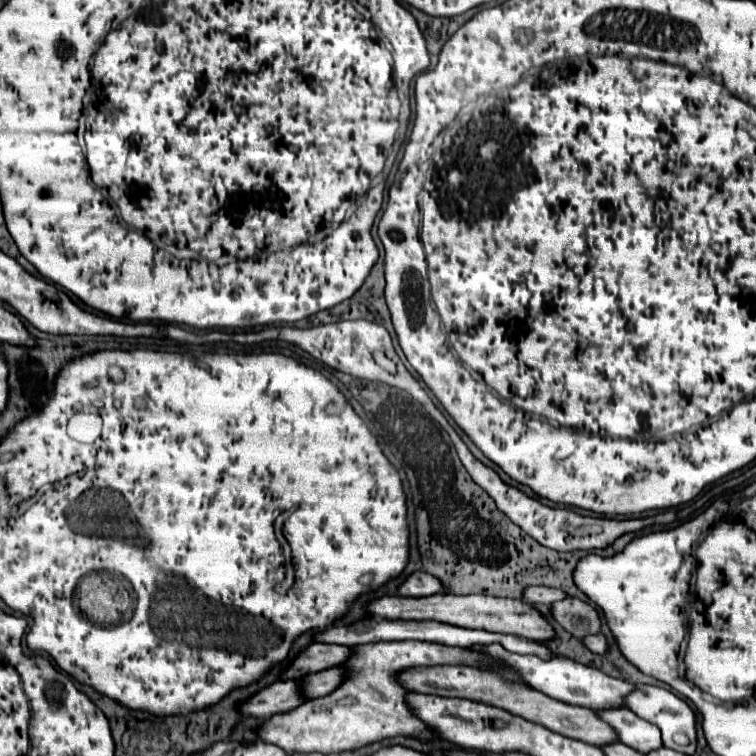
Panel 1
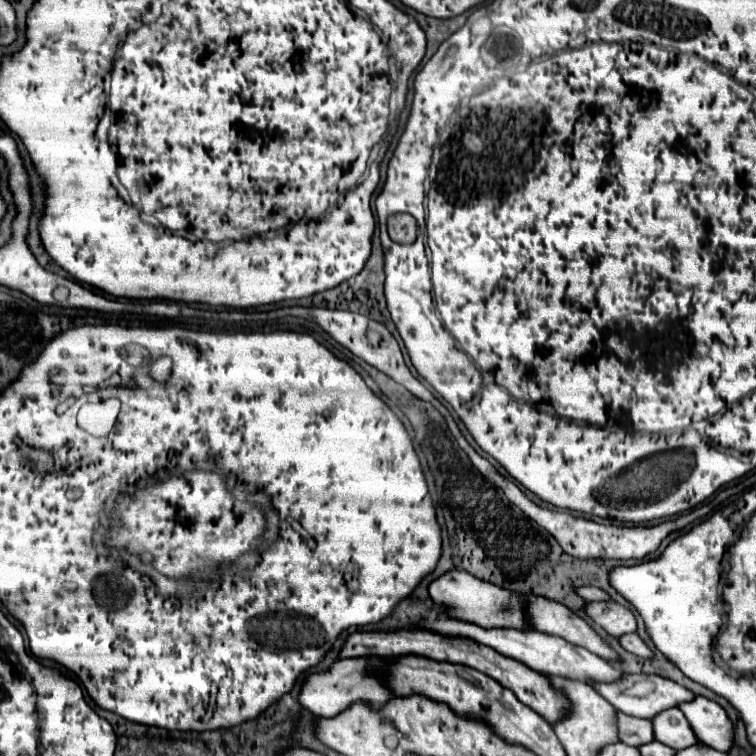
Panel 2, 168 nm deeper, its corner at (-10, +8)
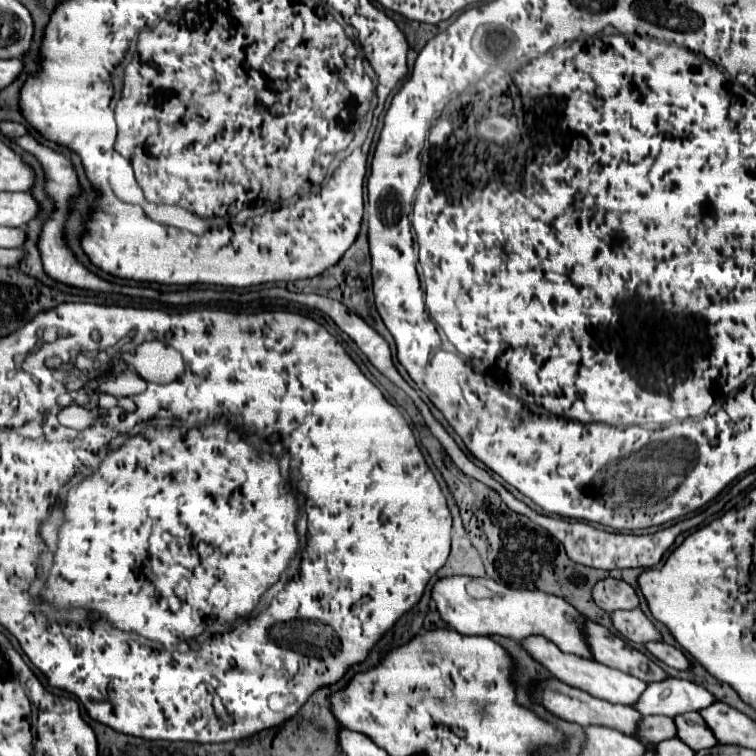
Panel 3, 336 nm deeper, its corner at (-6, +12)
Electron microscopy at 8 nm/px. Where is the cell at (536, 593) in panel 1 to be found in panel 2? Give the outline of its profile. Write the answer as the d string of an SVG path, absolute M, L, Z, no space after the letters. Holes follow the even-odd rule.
M582 586L582 588L576 588L576 594L582 596L584 600L610 600L608 594L596 586Z

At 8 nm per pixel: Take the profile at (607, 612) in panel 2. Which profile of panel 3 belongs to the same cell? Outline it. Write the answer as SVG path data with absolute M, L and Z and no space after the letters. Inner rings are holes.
M636 608L636 612L614 612L612 622L616 630L634 644L662 642L660 630L644 616L640 608Z

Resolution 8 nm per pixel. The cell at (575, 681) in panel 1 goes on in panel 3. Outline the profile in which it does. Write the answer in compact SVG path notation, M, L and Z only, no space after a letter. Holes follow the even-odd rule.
M668 678L664 682L648 684L640 704L634 708L644 714L662 714L662 716L680 716L686 712L700 712L714 704L716 698L704 688L688 680Z

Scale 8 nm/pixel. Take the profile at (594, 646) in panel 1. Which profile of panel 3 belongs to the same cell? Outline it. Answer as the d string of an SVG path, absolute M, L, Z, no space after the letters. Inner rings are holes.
M656 642L656 644L646 644L646 648L650 650L650 654L654 654L658 660L662 660L664 664L676 668L676 670L690 670L692 662L686 654L682 654L680 648L674 648L670 644L664 642Z

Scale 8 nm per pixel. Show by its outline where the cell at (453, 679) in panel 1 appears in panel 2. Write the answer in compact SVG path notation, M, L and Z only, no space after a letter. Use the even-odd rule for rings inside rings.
M616 712L616 726L618 726L618 738L620 742L628 746L638 746L652 742L652 722L636 716L628 716L624 712Z

